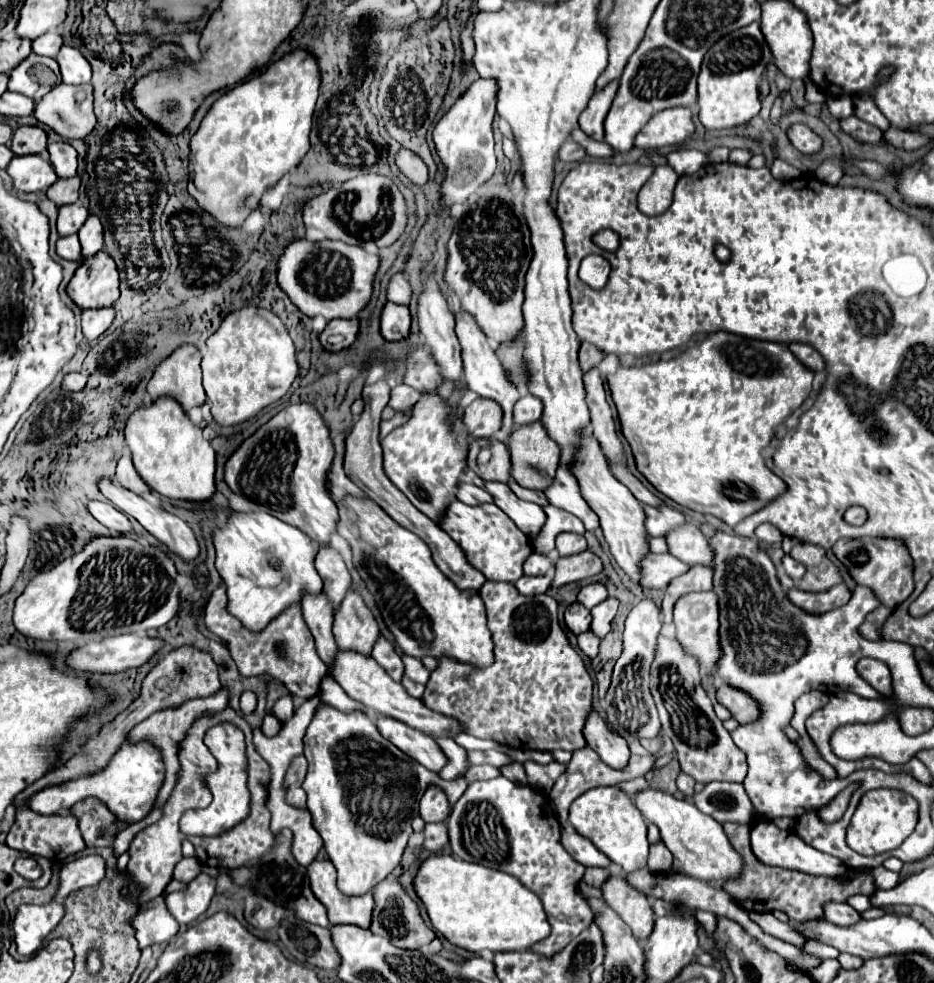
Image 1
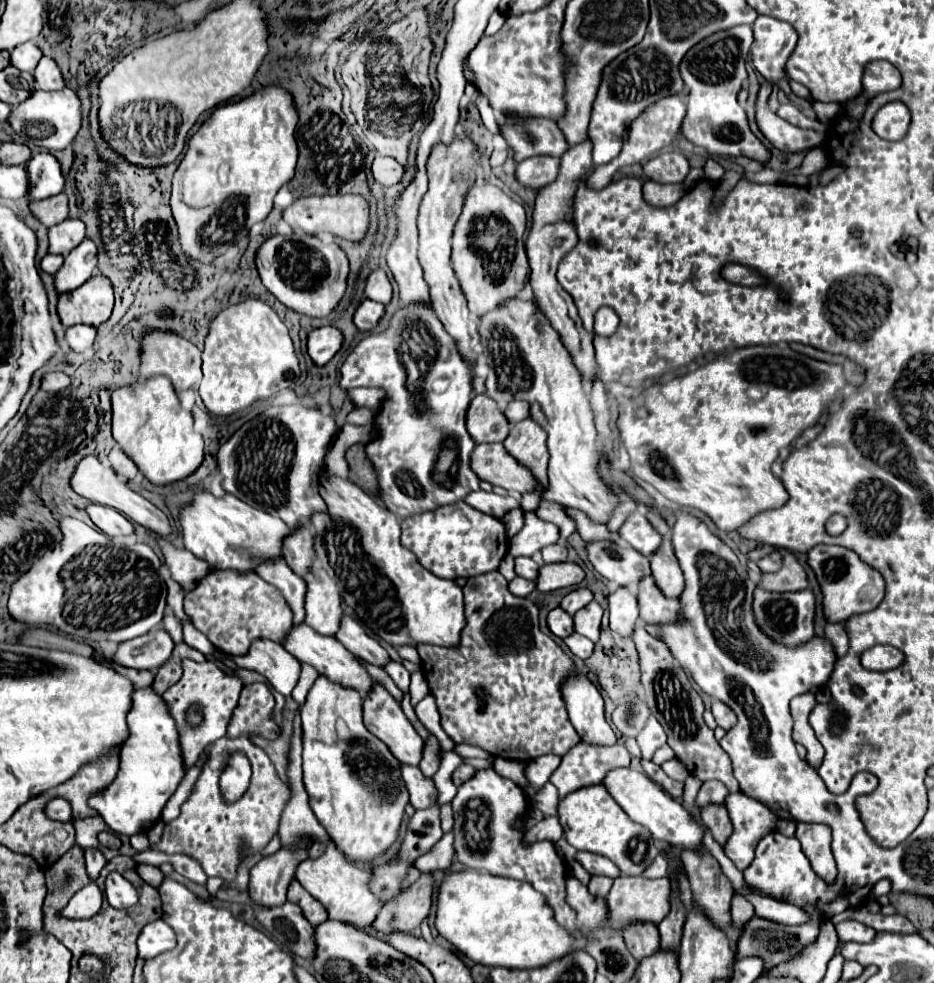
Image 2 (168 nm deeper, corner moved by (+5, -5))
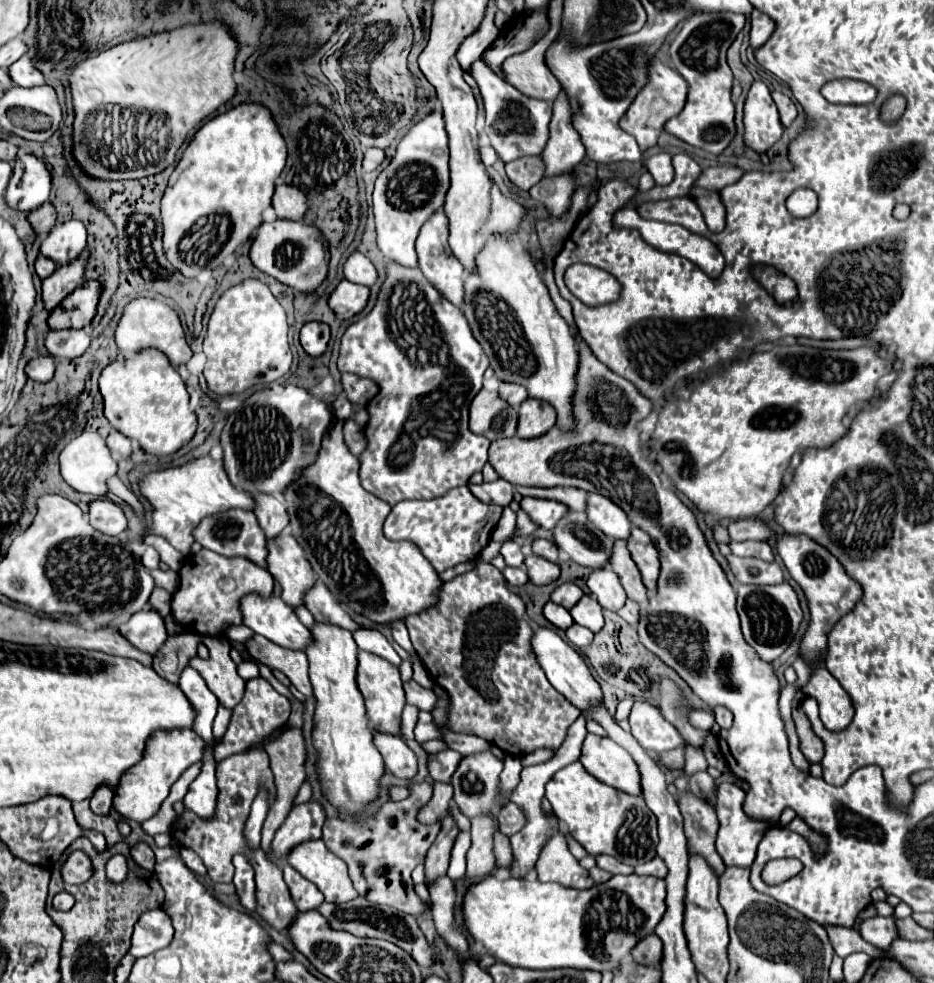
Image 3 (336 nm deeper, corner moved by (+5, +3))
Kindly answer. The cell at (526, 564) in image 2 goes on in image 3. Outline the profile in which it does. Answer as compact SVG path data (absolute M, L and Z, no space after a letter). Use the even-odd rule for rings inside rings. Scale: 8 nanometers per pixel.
M505 542L505 544L501 546L501 554L503 554L507 566L519 566L519 568L523 568L525 556L523 556L521 546L519 546L517 542Z

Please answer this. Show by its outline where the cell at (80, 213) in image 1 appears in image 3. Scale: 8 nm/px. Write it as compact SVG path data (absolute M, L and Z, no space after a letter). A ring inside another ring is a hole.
M67 220L55 226L41 244L41 254L55 264L69 264L85 248L87 232L81 220Z

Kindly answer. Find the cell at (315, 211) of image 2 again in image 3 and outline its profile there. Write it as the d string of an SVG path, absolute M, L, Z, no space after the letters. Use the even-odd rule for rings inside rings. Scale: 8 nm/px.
M277 184L275 194L273 194L273 208L279 218L303 220L305 212L309 210L309 204L307 204L305 194L299 188L287 186L287 184Z

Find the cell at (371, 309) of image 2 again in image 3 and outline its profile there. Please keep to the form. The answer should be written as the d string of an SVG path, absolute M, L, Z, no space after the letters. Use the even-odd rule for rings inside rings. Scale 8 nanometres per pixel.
M343 280L329 298L329 306L341 320L357 316L369 302L369 288Z

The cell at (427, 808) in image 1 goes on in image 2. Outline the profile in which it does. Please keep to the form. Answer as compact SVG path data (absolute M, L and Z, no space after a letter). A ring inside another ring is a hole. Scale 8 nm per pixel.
M401 764L401 778L405 780L405 788L409 790L409 802L415 810L429 808L437 804L437 790L433 786L433 780L423 776L417 766Z

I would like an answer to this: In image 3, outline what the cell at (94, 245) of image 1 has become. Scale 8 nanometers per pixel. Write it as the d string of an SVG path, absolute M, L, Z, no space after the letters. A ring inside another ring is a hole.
M83 250L71 264L57 266L55 272L43 280L43 294L41 296L43 296L47 310L61 304L61 300L65 296L69 296L83 282L87 260L89 260L89 250Z

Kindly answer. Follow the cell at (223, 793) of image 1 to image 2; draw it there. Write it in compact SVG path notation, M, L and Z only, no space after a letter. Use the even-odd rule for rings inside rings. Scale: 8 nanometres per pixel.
M237 752L233 754L233 758L229 760L229 764L225 766L223 774L221 774L221 792L225 800L239 800L239 796L249 788L249 780L251 780L251 766L249 760Z

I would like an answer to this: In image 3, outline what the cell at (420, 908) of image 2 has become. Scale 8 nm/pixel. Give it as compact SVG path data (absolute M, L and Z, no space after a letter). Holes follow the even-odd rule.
M447 814L443 818L443 828L441 828L437 840L433 842L433 846L429 848L429 852L425 856L425 886L433 884L437 878L447 874L449 854L451 854L457 832L459 832L459 828L455 826L453 818Z

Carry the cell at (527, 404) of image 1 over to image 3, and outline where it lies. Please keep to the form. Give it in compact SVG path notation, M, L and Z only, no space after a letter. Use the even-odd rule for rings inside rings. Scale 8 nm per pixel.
M501 382L501 386L499 386L499 396L501 396L505 402L509 402L513 408L519 408L519 404L527 400L527 392L525 392L525 388L521 388L519 384L503 384L503 382Z

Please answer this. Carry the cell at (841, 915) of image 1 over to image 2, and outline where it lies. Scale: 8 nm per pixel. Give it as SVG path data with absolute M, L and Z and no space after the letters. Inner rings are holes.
M845 920L845 922L837 924L835 928L837 928L837 934L843 942L861 942L861 944L865 944L865 942L873 940L873 936L877 934L873 928L861 924L861 922L853 922L853 920Z

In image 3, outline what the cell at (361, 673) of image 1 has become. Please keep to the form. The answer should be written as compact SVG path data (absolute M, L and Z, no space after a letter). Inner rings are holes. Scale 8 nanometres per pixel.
M249 594L245 600L241 600L241 604L245 626L249 626L255 634L261 634L291 650L305 650L313 642L311 630L301 624L295 610L289 608L281 598L261 598L257 594Z

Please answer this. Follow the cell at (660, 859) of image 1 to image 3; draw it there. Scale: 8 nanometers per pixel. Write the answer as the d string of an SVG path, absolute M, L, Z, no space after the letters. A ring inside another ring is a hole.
M655 856L653 860L649 860L649 862L645 862L645 864L641 864L641 866L635 868L635 874L657 876L657 878L663 878L665 872L667 872L667 866L665 866L665 862L659 856Z

